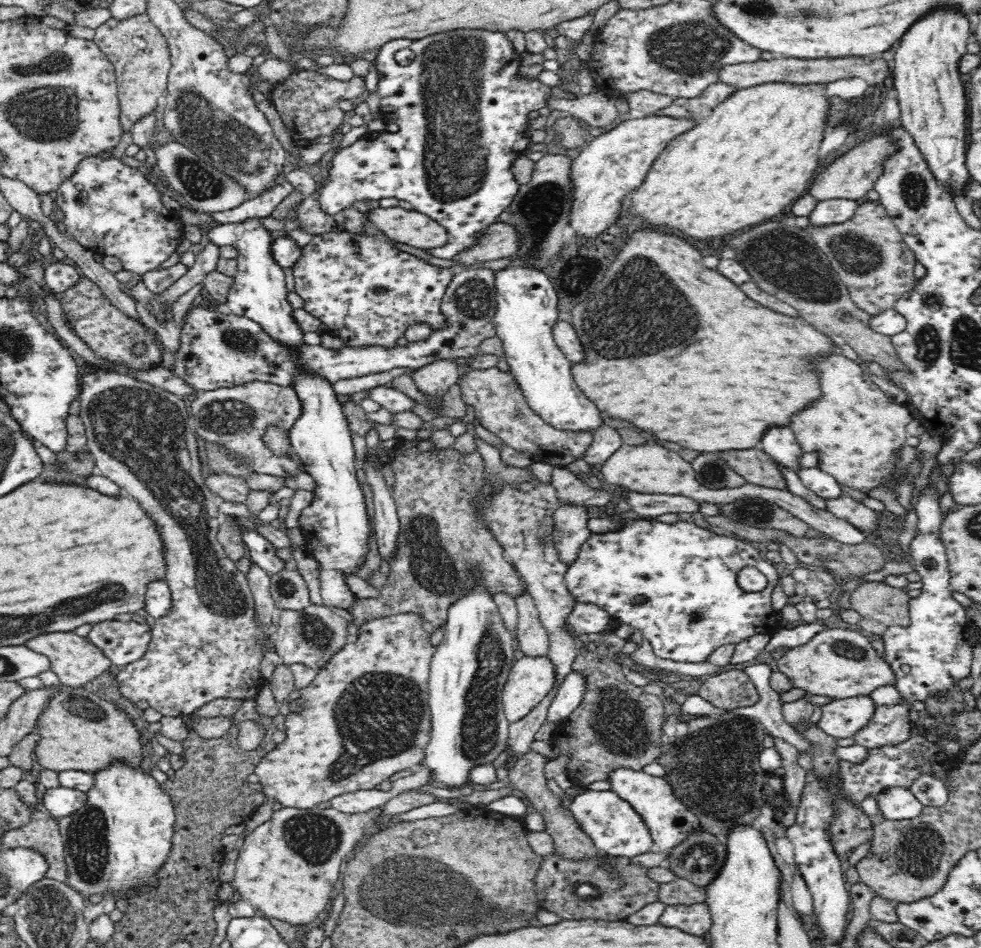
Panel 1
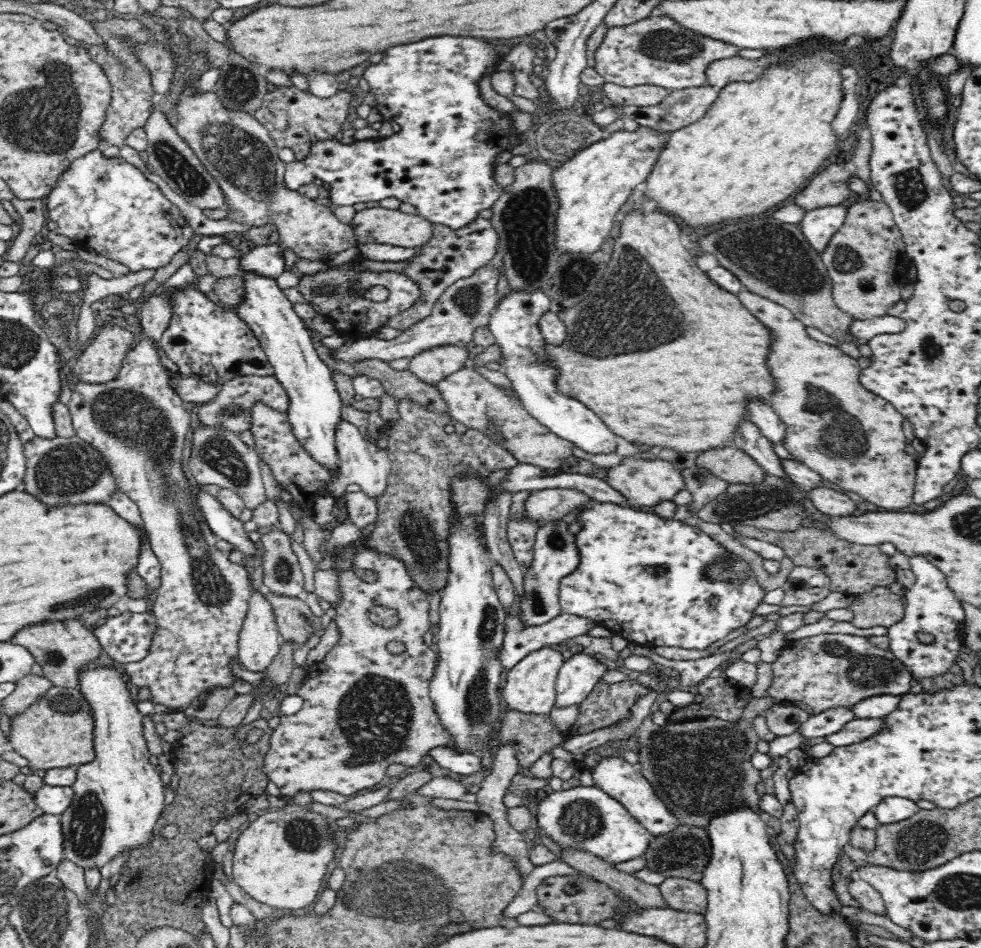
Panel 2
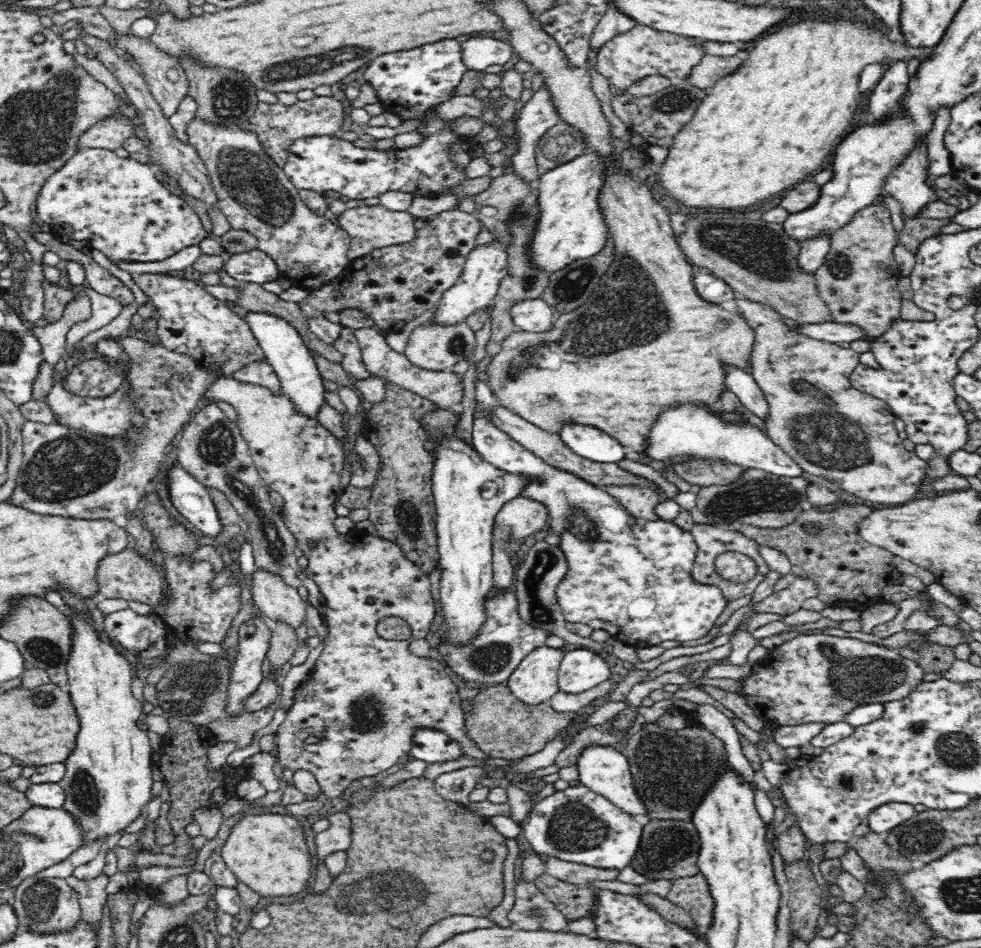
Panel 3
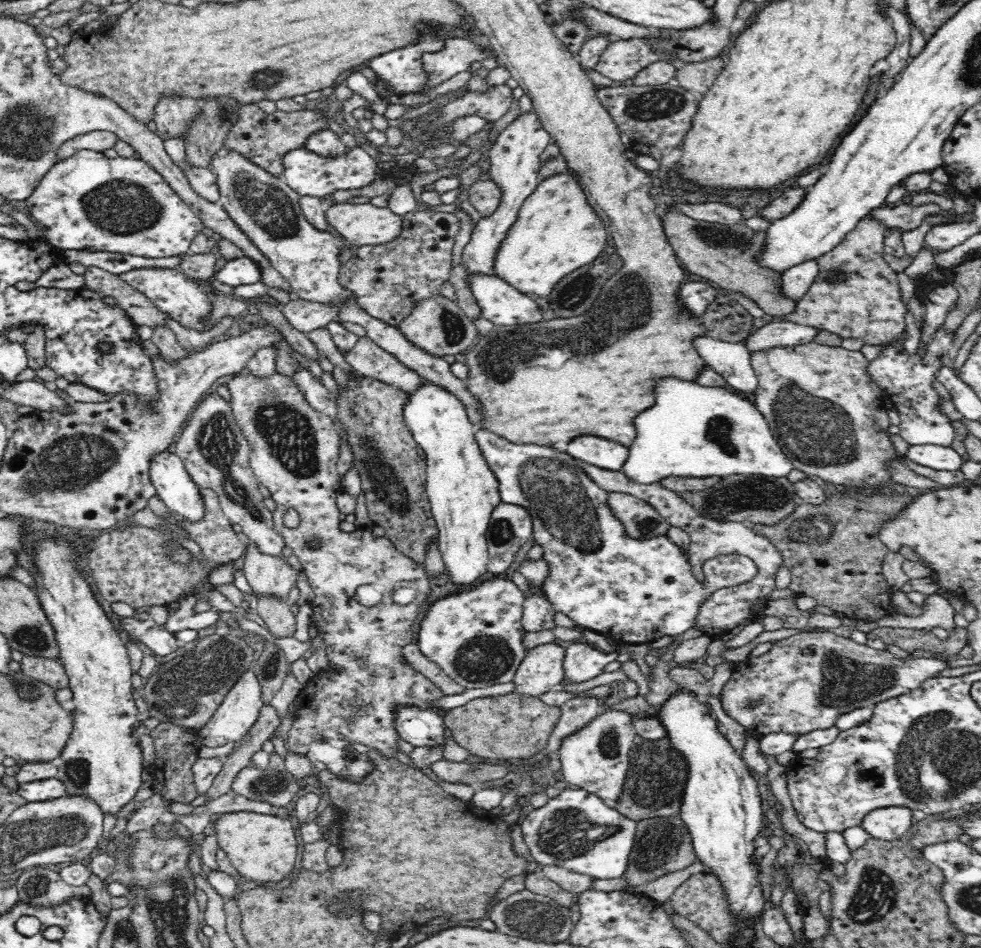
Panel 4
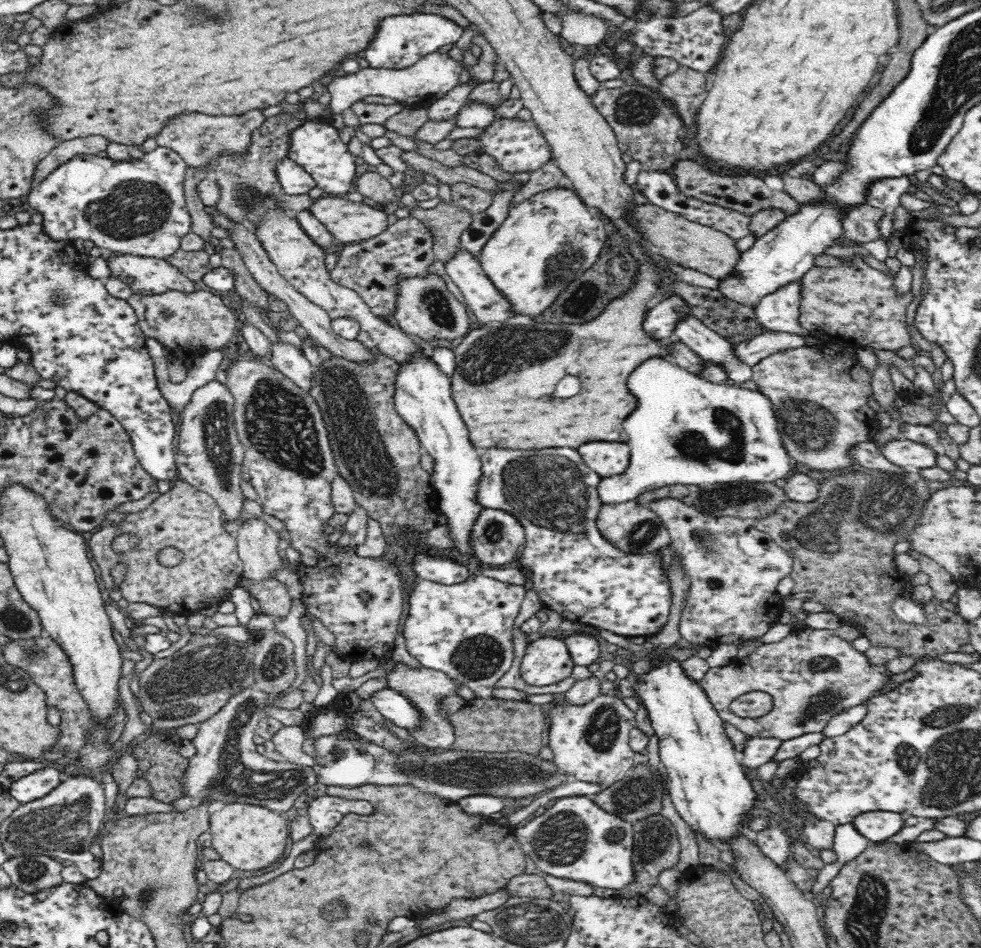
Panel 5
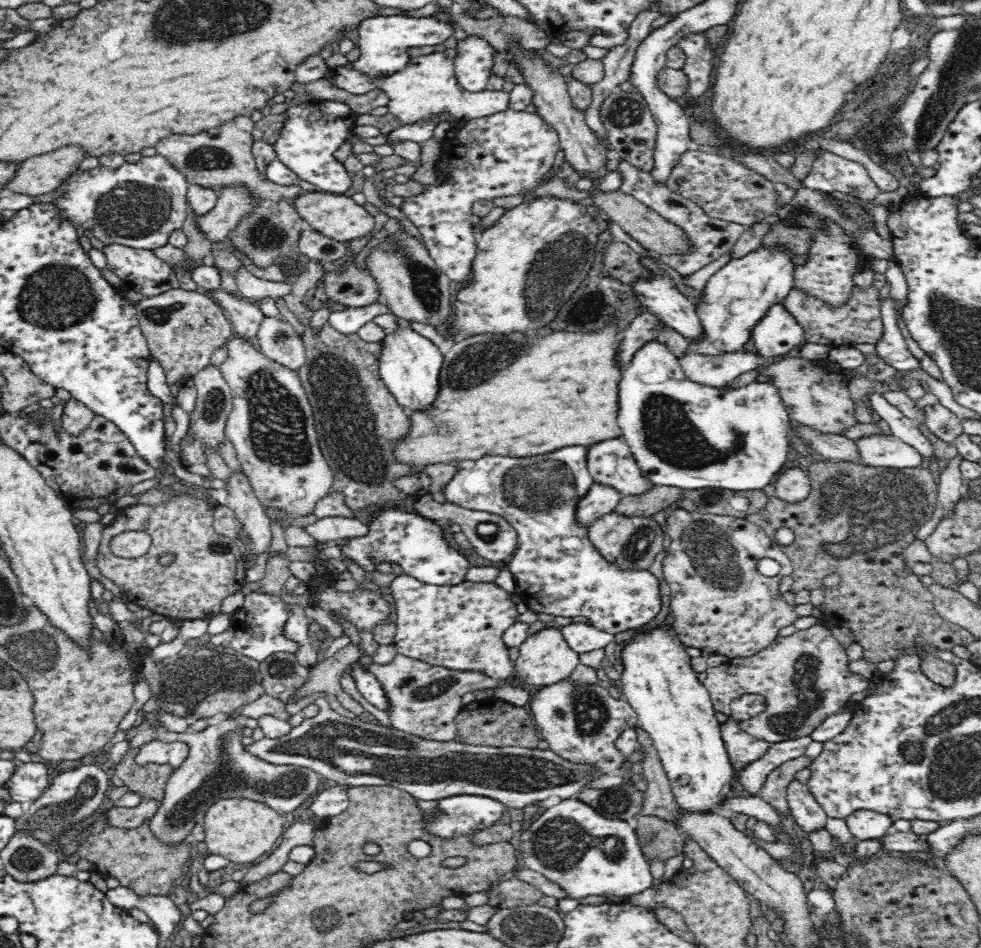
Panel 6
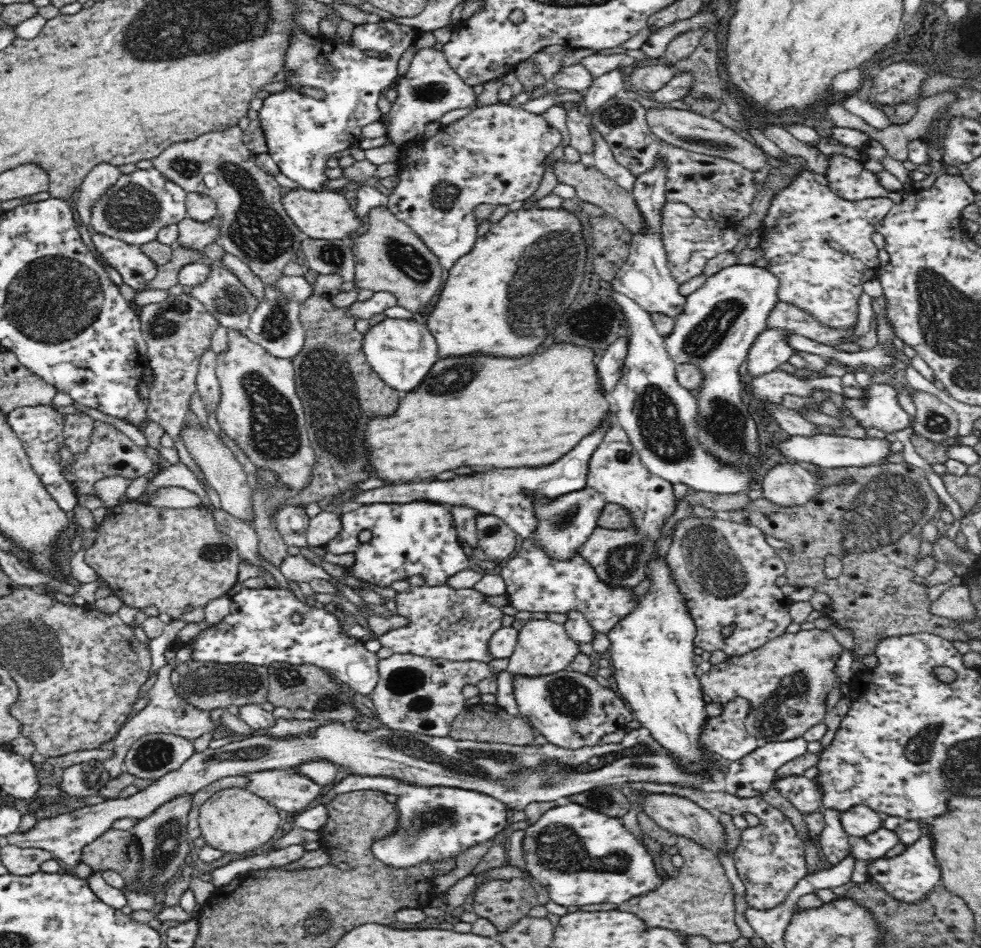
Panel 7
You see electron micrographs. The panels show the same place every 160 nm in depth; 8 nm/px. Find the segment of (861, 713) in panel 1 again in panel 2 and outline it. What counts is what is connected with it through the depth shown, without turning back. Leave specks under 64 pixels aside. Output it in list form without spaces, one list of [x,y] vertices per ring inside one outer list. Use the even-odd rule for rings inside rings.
[[[836,707],[817,715],[809,716],[796,732],[804,738],[826,737],[828,734],[834,734],[842,730],[846,722],[854,719],[852,708]]]

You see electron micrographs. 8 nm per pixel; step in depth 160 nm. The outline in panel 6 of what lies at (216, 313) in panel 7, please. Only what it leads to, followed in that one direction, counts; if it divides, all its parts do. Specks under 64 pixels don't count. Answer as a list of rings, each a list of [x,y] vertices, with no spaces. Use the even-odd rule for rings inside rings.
[[[221,288],[206,290],[210,298],[222,307],[233,327],[235,336],[254,341],[264,314],[256,303],[248,301],[241,293],[235,294]]]

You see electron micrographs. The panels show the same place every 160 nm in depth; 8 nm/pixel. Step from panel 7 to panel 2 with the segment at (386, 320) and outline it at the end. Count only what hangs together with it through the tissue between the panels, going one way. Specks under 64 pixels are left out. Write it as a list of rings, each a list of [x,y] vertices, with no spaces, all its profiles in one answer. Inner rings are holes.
[[[518,463],[514,468],[504,469],[505,476],[498,485],[490,483],[488,477],[480,477],[476,473],[459,473],[451,481],[451,500],[455,511],[455,522],[450,524],[448,536],[448,576],[446,586],[442,588],[440,599],[440,621],[438,624],[437,645],[439,652],[439,663],[435,668],[434,678],[429,686],[429,697],[440,715],[441,724],[453,738],[450,748],[464,750],[468,753],[478,753],[478,750],[488,750],[490,742],[494,738],[489,736],[498,728],[498,718],[504,708],[500,695],[502,663],[496,659],[496,652],[502,646],[504,640],[506,609],[499,601],[499,596],[493,588],[492,567],[496,564],[492,561],[488,548],[483,540],[484,514],[486,504],[498,494],[510,494],[511,496],[520,492],[530,493],[550,488],[568,488],[584,492],[588,497],[600,503],[614,503],[627,507],[627,498],[619,494],[605,479],[582,474],[570,474],[556,469],[542,468],[533,464]]]

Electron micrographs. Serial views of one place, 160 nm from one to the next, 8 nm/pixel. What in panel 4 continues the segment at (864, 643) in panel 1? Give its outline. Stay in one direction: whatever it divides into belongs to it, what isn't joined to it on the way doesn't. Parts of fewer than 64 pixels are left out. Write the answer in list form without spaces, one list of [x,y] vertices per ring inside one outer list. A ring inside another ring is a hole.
[[[804,630],[786,639],[773,642],[772,648],[760,656],[749,656],[735,663],[730,680],[723,685],[720,700],[723,710],[744,727],[762,737],[780,731],[803,735],[834,726],[838,716],[855,708],[873,707],[888,698],[906,694],[918,688],[926,678],[950,667],[947,661],[934,658],[898,659],[889,651],[875,650],[854,640],[838,636],[832,630]],[[752,702],[758,702],[752,707]]]

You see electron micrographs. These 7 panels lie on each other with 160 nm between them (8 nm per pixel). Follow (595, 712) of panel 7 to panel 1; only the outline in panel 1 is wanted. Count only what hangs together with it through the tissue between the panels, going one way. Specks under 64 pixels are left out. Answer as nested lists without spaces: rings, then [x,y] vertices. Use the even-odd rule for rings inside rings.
[[[614,768],[608,778],[610,789],[620,798],[632,805],[632,808],[642,817],[646,827],[650,831],[653,842],[660,846],[662,851],[667,851],[674,846],[678,846],[682,840],[690,836],[690,832],[701,830],[700,821],[696,815],[680,802],[671,790],[671,784],[664,777],[651,776],[642,770],[632,770],[631,768]]]

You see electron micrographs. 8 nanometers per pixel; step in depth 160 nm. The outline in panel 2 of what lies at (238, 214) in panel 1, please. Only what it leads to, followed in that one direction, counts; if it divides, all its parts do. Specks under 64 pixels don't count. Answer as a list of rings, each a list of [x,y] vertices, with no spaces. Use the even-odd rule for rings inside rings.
[[[440,35],[434,38],[421,39],[419,42],[412,42],[400,46],[394,46],[383,52],[384,57],[378,64],[371,64],[364,70],[363,78],[368,81],[372,94],[376,97],[376,104],[374,110],[379,112],[385,118],[391,122],[396,122],[400,125],[400,131],[392,138],[386,138],[386,140],[371,140],[371,141],[356,141],[353,144],[342,144],[334,139],[320,140],[314,142],[310,148],[308,148],[308,154],[302,158],[302,160],[294,160],[289,163],[285,163],[284,182],[290,190],[298,190],[301,186],[310,184],[312,182],[318,182],[326,186],[329,190],[329,197],[333,204],[336,206],[352,206],[358,204],[358,202],[378,202],[386,198],[396,197],[401,202],[406,204],[413,204],[417,209],[421,217],[424,217],[430,222],[436,222],[438,224],[445,224],[454,230],[466,226],[468,222],[472,222],[474,218],[478,216],[480,210],[488,210],[496,198],[500,196],[500,192],[503,190],[494,181],[494,156],[499,152],[506,151],[508,146],[508,140],[513,135],[510,124],[512,121],[507,113],[496,110],[494,107],[484,103],[484,99],[480,97],[478,93],[478,85],[476,82],[480,81],[482,76],[486,74],[493,74],[496,72],[497,65],[500,62],[499,56],[494,53],[494,46],[488,44],[488,42],[482,42],[478,38],[472,38],[471,36],[461,37],[452,35]]]

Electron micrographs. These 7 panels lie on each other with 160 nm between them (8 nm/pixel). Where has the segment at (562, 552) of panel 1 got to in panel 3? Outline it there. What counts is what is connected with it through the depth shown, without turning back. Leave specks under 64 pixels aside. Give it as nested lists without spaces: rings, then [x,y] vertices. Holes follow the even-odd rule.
[[[536,542],[528,545],[524,550],[526,560],[522,566],[516,569],[516,589],[514,596],[517,597],[519,614],[525,624],[538,630],[546,630],[566,640],[568,644],[581,644],[582,648],[596,652],[601,650],[601,643],[593,641],[589,637],[582,637],[566,629],[566,618],[562,613],[561,606],[556,599],[556,586],[566,574],[566,558],[559,546],[550,546],[546,542]]]

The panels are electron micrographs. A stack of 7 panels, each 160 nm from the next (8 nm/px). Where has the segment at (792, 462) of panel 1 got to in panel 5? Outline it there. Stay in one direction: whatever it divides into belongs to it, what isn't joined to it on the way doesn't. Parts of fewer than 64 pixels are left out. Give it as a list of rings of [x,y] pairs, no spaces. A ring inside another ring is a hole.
[[[686,314],[676,322],[673,339],[687,344],[703,360],[723,366],[732,380],[746,382],[752,379],[752,367],[738,360],[733,344],[708,328],[694,314]]]

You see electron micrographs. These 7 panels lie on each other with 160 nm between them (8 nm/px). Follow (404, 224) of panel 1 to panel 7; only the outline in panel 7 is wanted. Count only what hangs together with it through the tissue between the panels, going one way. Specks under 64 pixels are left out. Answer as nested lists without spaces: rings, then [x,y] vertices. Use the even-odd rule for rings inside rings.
[[[299,187],[286,189],[280,198],[282,207],[296,227],[303,232],[306,237],[314,240],[340,240],[346,237],[349,232],[354,232],[360,228],[360,219],[356,217],[354,210],[346,201],[344,195],[337,190],[313,191]]]

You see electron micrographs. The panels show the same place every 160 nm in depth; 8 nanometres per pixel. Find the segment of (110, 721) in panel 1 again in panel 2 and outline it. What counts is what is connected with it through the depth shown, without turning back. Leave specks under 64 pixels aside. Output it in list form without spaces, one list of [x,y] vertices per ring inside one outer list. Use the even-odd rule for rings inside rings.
[[[52,686],[48,692],[38,696],[36,702],[26,706],[24,712],[10,718],[6,738],[10,749],[28,760],[28,769],[50,770],[95,760],[92,730],[94,719],[80,689]]]

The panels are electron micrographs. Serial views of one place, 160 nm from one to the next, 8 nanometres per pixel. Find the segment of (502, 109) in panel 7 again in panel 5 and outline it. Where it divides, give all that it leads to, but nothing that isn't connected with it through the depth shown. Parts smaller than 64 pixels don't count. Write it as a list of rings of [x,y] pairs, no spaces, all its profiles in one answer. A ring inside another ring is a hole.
[[[516,116],[512,118],[496,117],[488,126],[484,127],[484,132],[474,138],[478,141],[476,152],[492,156],[496,166],[504,172],[531,173],[542,168],[553,158],[548,139],[542,135],[540,127],[532,118],[523,120],[516,118]],[[458,244],[458,252],[444,262],[446,275],[460,289],[471,311],[482,322],[506,322],[512,318],[510,303],[492,286],[480,261]]]

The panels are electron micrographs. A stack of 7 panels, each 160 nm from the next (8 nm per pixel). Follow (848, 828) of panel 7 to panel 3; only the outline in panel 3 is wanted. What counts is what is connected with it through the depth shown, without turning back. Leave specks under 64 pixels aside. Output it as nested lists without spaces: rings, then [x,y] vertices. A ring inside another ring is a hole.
[[[889,802],[872,810],[867,816],[870,830],[879,835],[885,835],[893,828],[916,816],[916,810],[912,805],[904,802]]]

